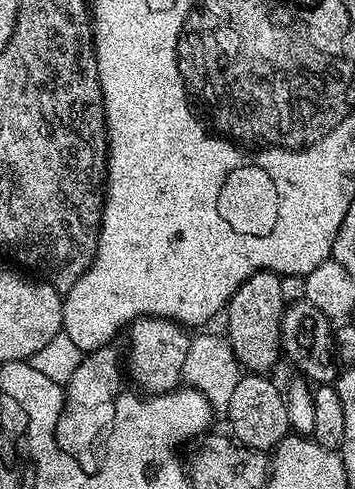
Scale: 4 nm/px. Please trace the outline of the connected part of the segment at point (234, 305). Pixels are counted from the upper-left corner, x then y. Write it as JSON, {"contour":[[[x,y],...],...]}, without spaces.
{"contour":[[[254,273],[232,295],[224,310],[225,336],[229,338],[232,351],[243,370],[254,375],[266,375],[283,356],[281,345],[281,317],[287,306],[280,295],[280,276],[276,273]]]}

